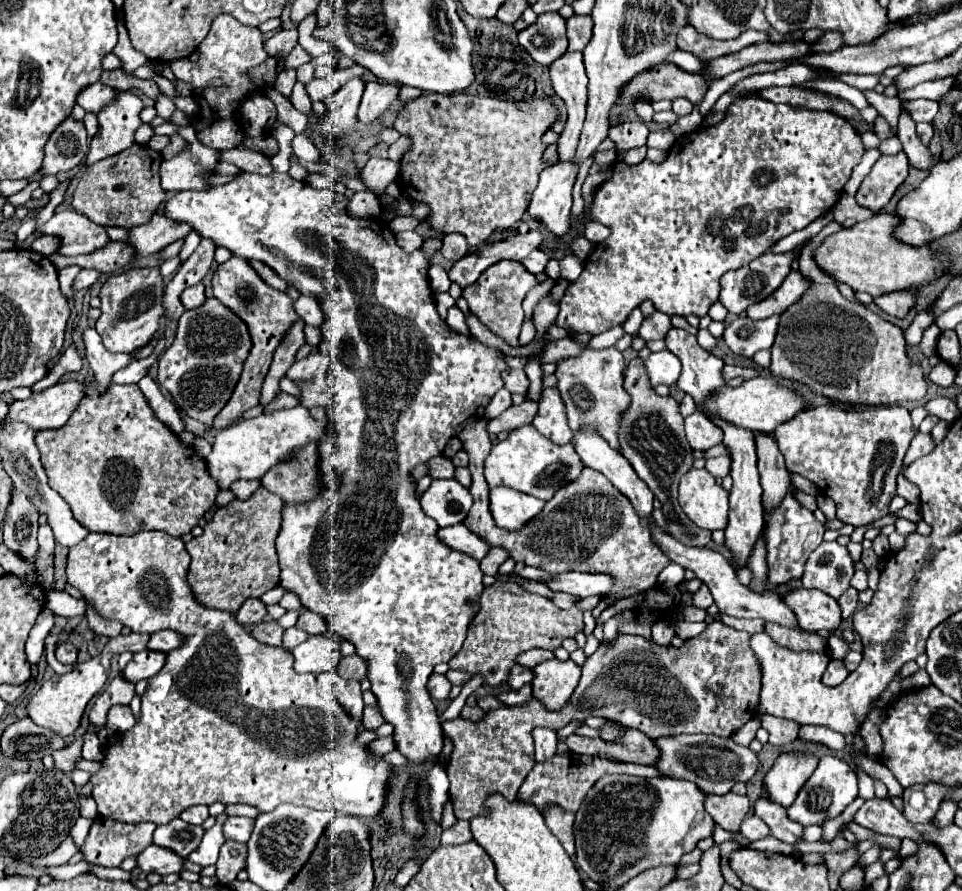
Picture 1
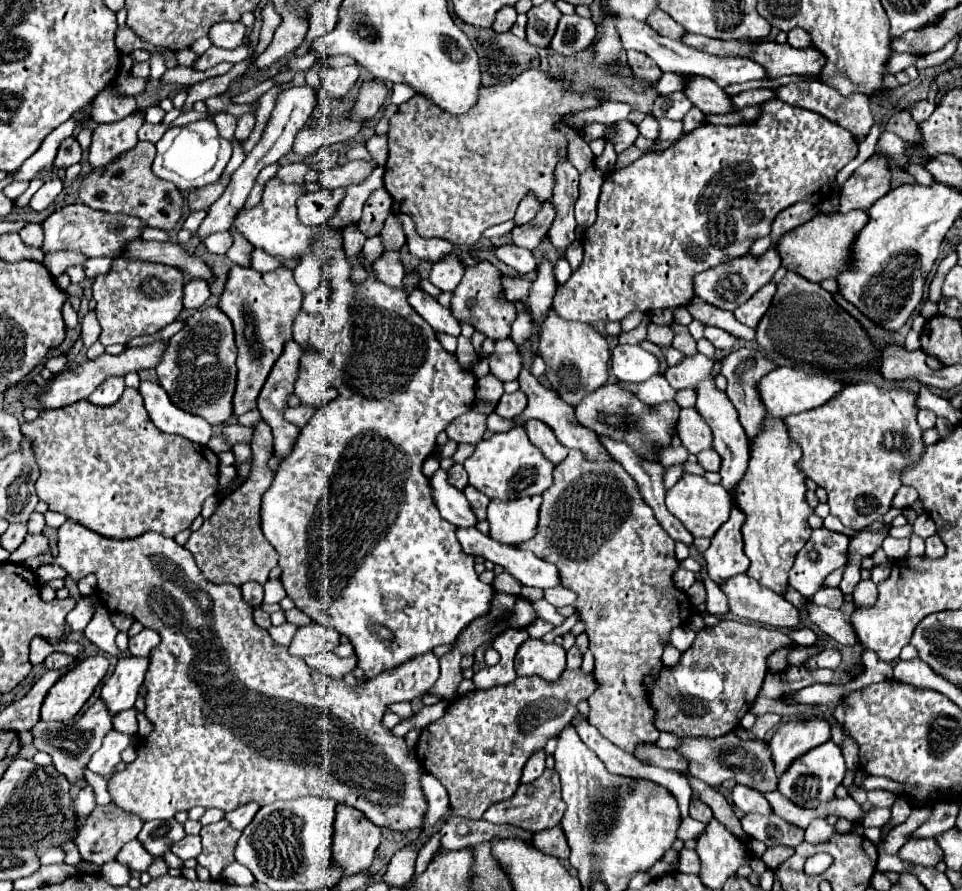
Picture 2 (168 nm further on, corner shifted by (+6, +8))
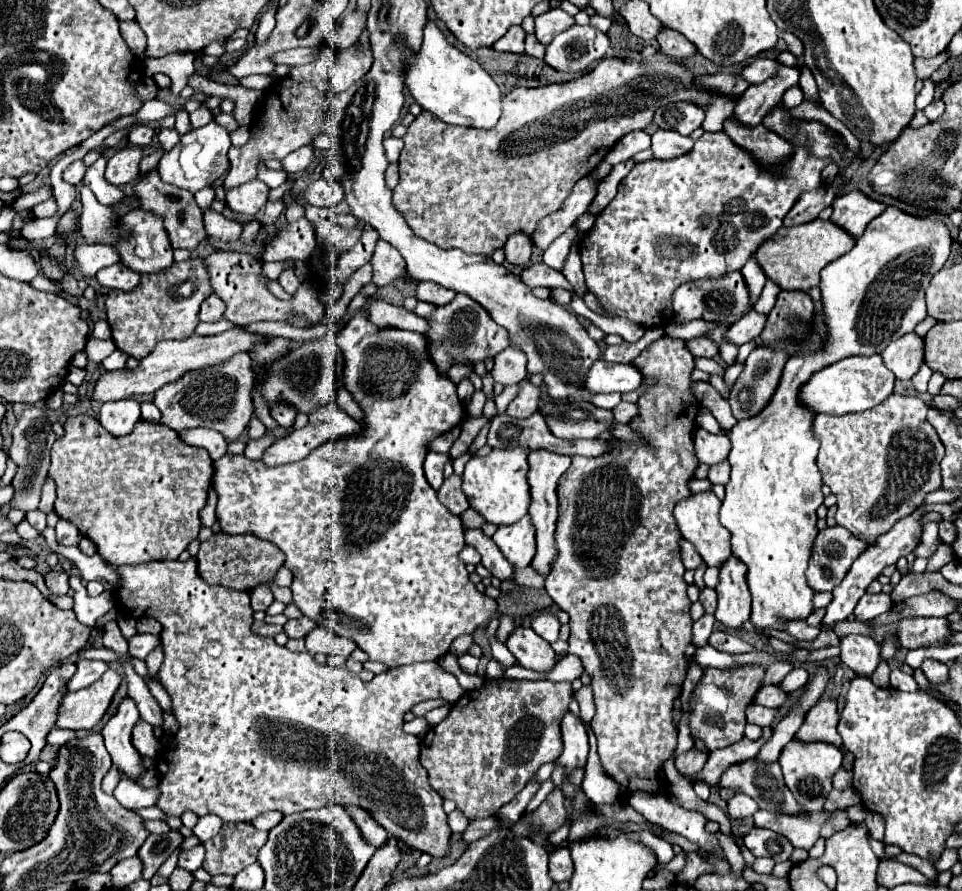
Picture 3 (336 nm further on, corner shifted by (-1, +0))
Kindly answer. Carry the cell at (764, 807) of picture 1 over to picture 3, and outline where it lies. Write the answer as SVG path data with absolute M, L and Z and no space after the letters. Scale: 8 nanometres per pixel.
M735 794L733 798L727 800L727 814L731 818L747 818L753 816L759 810L757 802L753 802L753 798L747 798L743 794Z

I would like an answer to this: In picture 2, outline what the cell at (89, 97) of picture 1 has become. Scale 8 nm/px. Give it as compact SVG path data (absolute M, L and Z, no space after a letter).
M112 86L108 90L102 90L96 94L96 98L90 102L92 106L92 120L94 122L116 122L124 116L132 114L138 106L134 98L124 98L124 94L116 94Z

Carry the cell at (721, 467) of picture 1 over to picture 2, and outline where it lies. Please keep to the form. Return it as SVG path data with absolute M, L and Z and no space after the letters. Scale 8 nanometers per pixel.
M708 448L708 450L700 452L698 462L708 472L718 472L720 470L720 456L718 456L718 452L714 448Z

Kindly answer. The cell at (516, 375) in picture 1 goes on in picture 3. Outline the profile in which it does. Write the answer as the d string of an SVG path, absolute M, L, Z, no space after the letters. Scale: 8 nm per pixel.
M507 346L505 350L501 350L493 360L495 360L495 366L491 370L491 376L495 382L501 382L503 386L519 384L527 376L523 352L515 350L513 346Z

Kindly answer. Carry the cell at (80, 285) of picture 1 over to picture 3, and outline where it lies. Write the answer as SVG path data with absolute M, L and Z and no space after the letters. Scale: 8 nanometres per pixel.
M113 264L107 268L101 268L97 272L97 280L101 286L107 286L111 290L133 290L139 284L141 274L139 272L131 272L131 268L121 266L121 264Z

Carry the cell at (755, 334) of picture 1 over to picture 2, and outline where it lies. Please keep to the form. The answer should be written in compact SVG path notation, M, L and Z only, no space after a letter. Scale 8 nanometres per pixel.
M708 326L708 328L704 330L704 336L706 336L716 348L722 348L722 350L730 350L730 348L734 348L734 346L740 342L740 338L732 336L732 334L726 332L726 330L714 328L714 326Z

